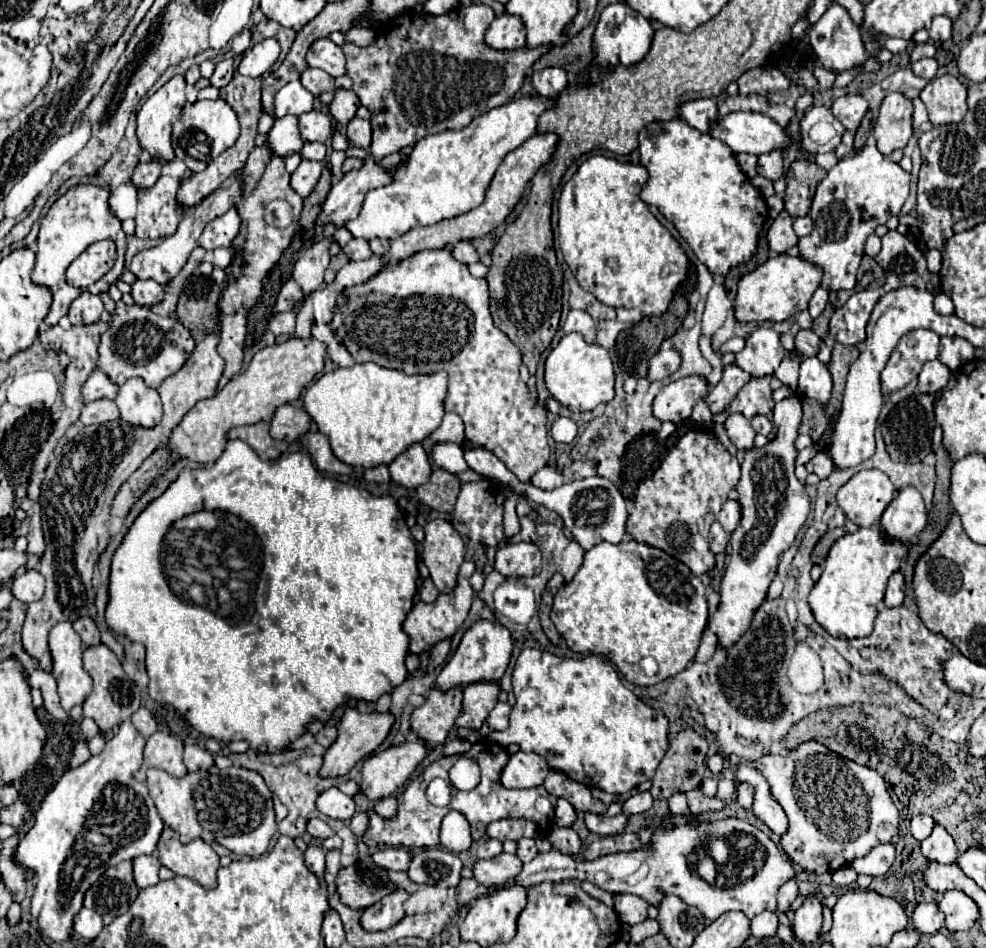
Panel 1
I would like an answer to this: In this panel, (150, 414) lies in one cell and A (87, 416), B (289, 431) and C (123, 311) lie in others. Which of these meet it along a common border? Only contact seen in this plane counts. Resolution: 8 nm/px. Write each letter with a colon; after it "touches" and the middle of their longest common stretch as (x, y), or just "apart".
A: touches (117, 407)
B: apart
C: touches (141, 379)

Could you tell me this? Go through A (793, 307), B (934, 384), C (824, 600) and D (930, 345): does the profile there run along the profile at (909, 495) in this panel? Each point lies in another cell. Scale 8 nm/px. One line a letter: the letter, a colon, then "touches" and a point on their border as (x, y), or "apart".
A: apart
B: apart
C: touches (891, 536)
D: apart

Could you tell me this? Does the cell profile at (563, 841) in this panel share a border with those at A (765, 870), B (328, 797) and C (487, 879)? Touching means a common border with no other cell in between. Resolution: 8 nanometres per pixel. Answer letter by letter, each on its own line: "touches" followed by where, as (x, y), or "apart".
A: touches (562, 852)
B: apart
C: apart

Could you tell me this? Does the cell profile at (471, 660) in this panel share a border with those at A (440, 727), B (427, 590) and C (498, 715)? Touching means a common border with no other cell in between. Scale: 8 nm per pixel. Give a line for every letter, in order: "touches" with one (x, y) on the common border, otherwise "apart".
A: touches (448, 688)
B: apart
C: apart

